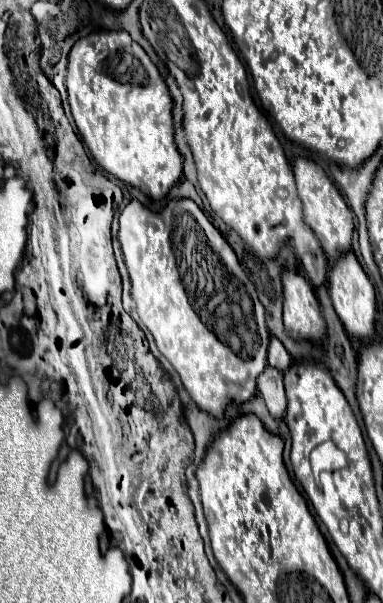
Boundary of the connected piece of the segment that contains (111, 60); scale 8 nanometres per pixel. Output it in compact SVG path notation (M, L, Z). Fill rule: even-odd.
M109 31L109 33L91 33L83 39L79 39L73 47L71 47L71 53L69 53L69 65L67 65L67 93L69 93L69 107L71 107L71 115L73 115L73 121L79 129L79 135L83 139L83 143L87 145L87 149L91 151L93 159L105 169L109 171L111 175L115 175L117 179L137 187L139 191L143 191L147 197L151 199L163 199L169 189L181 179L181 171L183 171L183 155L181 151L177 149L175 145L175 139L173 139L173 117L171 117L171 109L173 109L173 99L171 99L171 93L163 81L163 77L159 75L159 69L155 67L155 63L149 59L149 55L143 51L143 47L139 43L135 43L131 39L129 33L125 31ZM111 37L129 37L129 41L115 41Z

